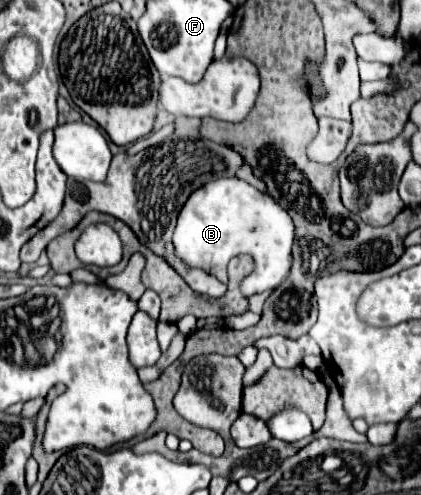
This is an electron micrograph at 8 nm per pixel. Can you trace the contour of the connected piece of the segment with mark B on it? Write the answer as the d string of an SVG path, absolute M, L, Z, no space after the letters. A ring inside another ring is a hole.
M222 178L198 188L182 206L174 230L176 256L190 268L200 268L224 284L228 284L228 262L238 254L250 254L256 268L242 284L242 288L248 288L248 296L274 290L288 278L292 268L292 244L294 224L288 212L278 208L268 194L240 178Z

